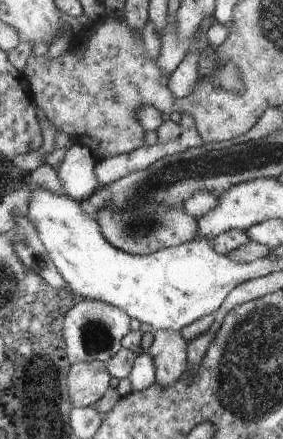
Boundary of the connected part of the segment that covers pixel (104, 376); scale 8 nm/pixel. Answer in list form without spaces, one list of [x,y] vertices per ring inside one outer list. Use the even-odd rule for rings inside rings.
[[[90,361],[76,363],[69,368],[67,376],[69,399],[73,408],[94,407],[110,389],[111,374],[105,363]]]

